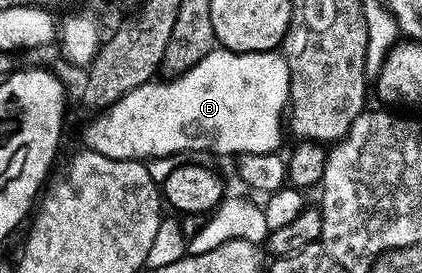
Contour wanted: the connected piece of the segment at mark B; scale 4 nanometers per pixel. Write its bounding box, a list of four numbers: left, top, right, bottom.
[82,46,291,160]

